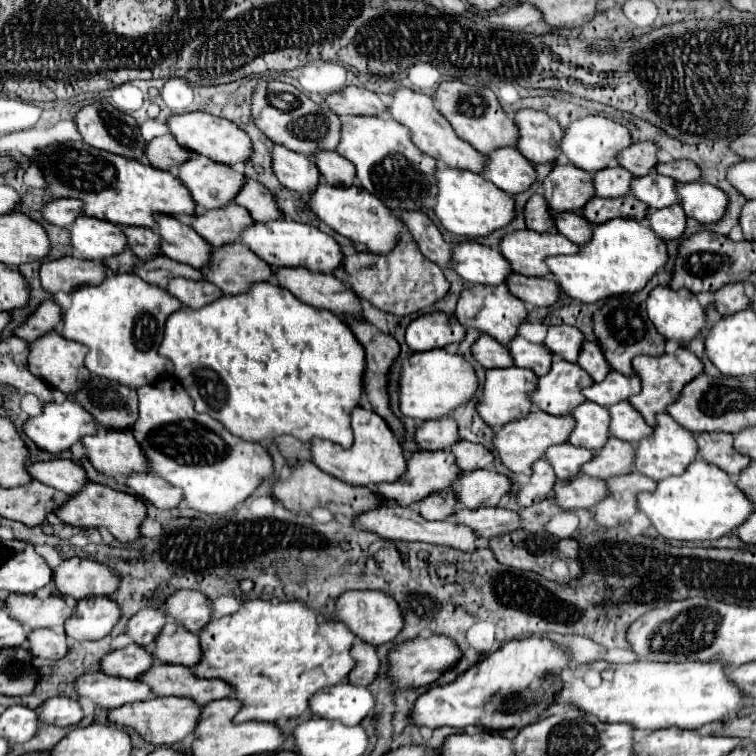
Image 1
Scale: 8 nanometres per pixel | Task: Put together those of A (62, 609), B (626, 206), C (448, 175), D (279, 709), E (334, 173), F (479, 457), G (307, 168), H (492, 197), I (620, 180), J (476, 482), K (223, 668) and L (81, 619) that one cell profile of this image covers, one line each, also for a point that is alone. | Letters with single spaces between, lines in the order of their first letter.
A
B
C H
D K
E
F
G
I
J
L

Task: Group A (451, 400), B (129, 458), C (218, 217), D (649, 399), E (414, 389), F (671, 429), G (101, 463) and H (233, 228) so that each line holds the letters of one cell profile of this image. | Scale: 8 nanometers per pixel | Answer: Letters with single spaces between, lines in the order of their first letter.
A E
B G
C H
D
F

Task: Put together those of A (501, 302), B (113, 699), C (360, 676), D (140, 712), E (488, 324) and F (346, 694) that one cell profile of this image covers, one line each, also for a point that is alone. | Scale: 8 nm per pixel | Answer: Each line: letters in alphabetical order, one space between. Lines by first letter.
A E
B
C
D
F

